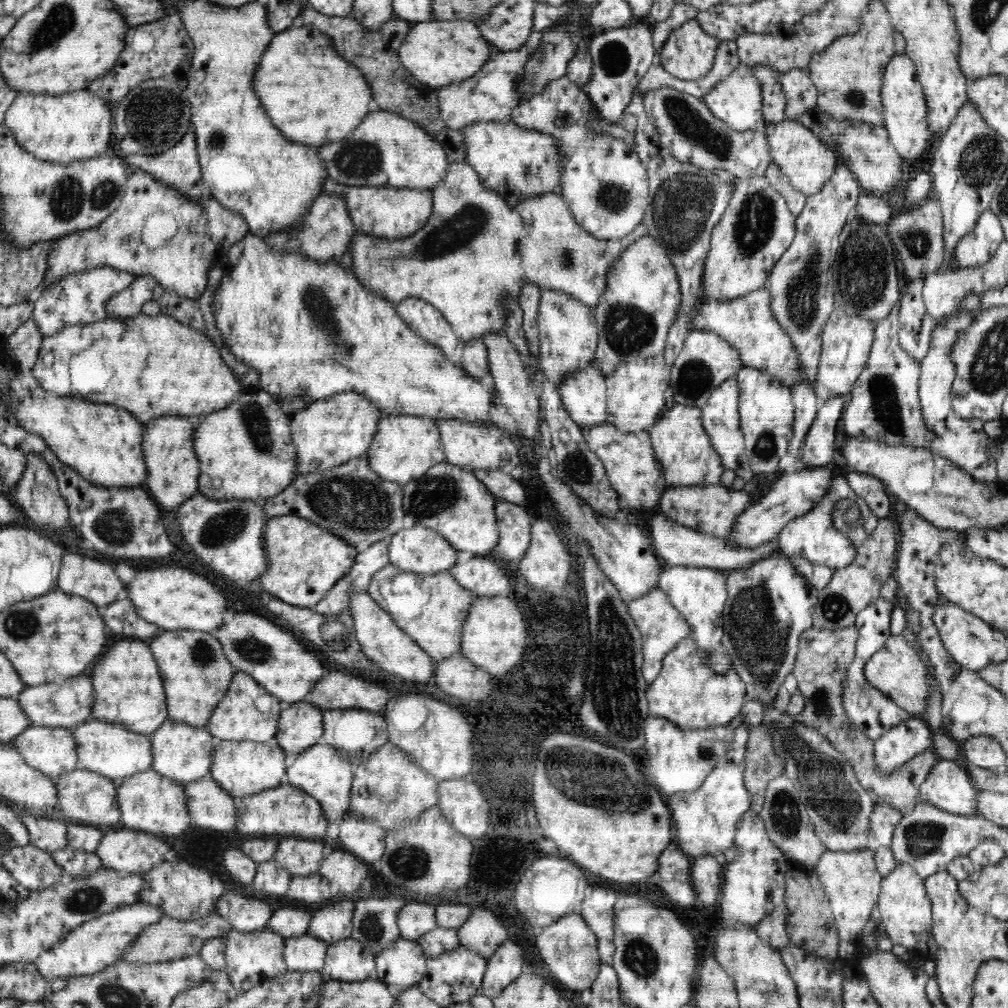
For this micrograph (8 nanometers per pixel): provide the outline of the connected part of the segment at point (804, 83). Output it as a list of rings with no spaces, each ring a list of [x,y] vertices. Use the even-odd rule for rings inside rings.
[[[792,69],[780,76],[782,91],[787,97],[786,118],[798,122],[802,113],[810,112],[817,107],[816,85],[812,82],[806,69]]]

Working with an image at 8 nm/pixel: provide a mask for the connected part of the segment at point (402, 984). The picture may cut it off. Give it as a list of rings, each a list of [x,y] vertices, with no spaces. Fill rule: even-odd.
[[[405,938],[398,939],[385,949],[376,954],[376,976],[378,980],[387,984],[388,991],[396,997],[408,987],[419,984],[426,970],[427,958],[420,943]]]

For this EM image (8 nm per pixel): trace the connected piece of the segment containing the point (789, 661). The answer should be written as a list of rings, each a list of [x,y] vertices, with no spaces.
[[[778,552],[775,556],[755,562],[748,570],[731,570],[727,573],[728,598],[723,610],[722,644],[733,668],[745,682],[747,698],[772,704],[778,694],[784,678],[793,672],[799,651],[799,638],[804,629],[812,627],[812,612],[817,605],[817,591],[811,589],[804,576],[795,573],[789,557]]]

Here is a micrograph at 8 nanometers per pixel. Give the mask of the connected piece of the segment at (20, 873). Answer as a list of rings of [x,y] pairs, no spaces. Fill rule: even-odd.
[[[30,844],[7,850],[1,856],[2,865],[12,877],[29,892],[52,888],[54,884],[64,882],[64,871],[56,865],[51,853]]]

